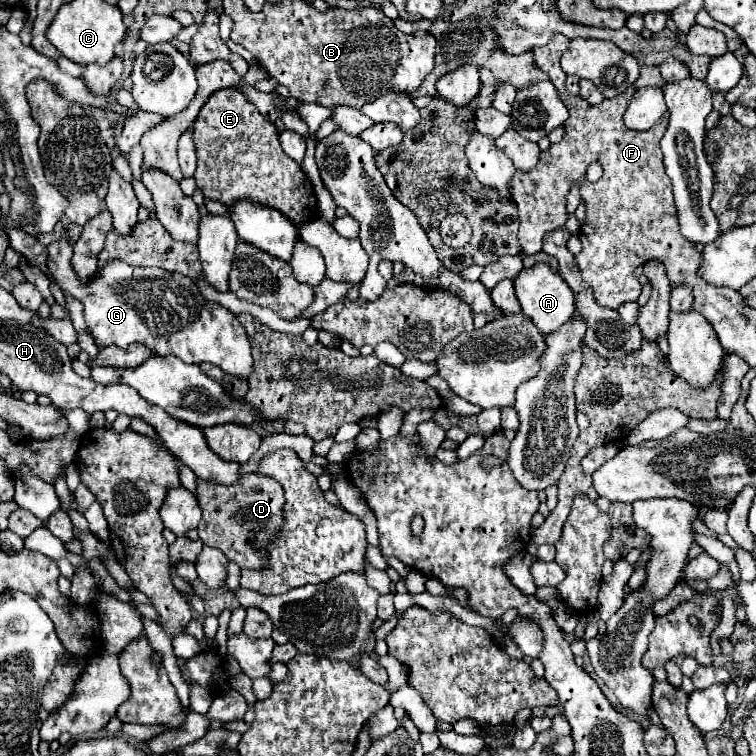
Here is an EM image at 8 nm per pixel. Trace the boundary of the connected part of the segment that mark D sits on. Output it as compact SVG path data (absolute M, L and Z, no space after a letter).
M243 475L235 485L219 485L199 479L197 483L197 501L203 511L199 523L199 539L207 547L225 551L233 563L241 569L265 569L269 565L269 543L283 527L283 509L285 493L281 483L259 475Z

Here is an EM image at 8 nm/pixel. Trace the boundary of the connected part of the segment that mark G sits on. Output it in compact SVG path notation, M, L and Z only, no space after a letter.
M67 229L59 241L47 245L47 255L47 271L55 283L63 293L83 303L85 323L99 349L107 345L127 347L141 343L153 353L171 353L185 363L211 363L233 377L247 379L253 373L253 357L245 329L229 309L203 299L189 277L157 267L133 267L113 259L97 267L93 279L81 283L71 265L73 243Z

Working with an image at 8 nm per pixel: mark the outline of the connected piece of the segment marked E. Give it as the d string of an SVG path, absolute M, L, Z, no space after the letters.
M227 87L227 89L215 91L207 99L205 107L201 107L201 111L193 123L193 143L197 147L195 181L197 181L197 189L203 193L205 199L225 203L225 207L231 207L237 201L259 203L263 207L281 211L297 227L319 219L317 199L315 199L311 181L301 171L301 165L293 163L281 149L277 127L273 123L269 123L257 111L257 107L247 99L247 95L241 93L237 87Z

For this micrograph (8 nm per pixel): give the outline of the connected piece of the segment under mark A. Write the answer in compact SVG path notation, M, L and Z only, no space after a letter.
M539 263L539 265L533 265L531 269L523 269L515 277L515 293L517 293L517 299L521 303L523 315L527 315L543 335L557 331L563 323L573 319L573 313L575 313L573 291L557 273L553 273L549 269L549 265Z

